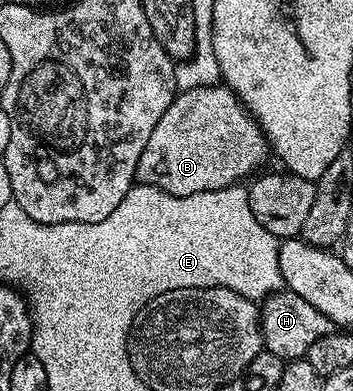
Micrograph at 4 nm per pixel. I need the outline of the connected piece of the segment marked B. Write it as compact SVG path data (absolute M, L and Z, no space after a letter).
M208 84L179 92L168 111L160 115L160 123L156 123L144 147L144 155L140 155L137 180L144 185L155 185L157 189L177 197L226 189L230 185L239 184L241 177L249 178L257 174L263 168L261 165L265 163L266 156L269 158L271 153L265 133L244 102L226 84Z

